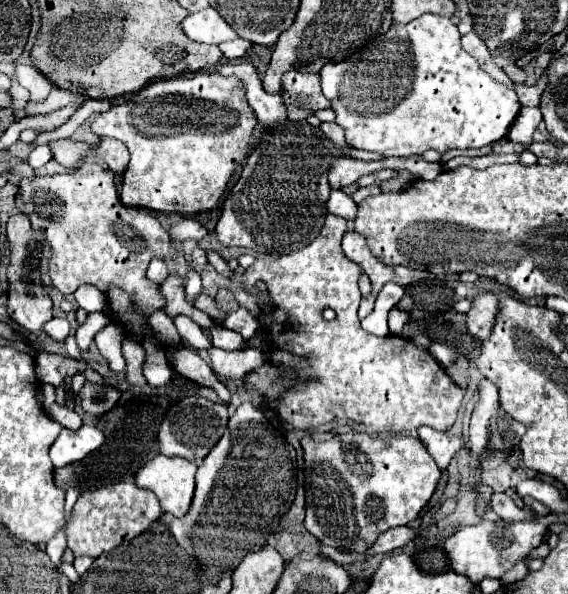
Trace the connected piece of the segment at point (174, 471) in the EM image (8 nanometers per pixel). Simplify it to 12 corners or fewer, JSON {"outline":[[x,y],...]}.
{"outline":[[158,454],[136,474],[164,512],[184,516],[196,468]]}

